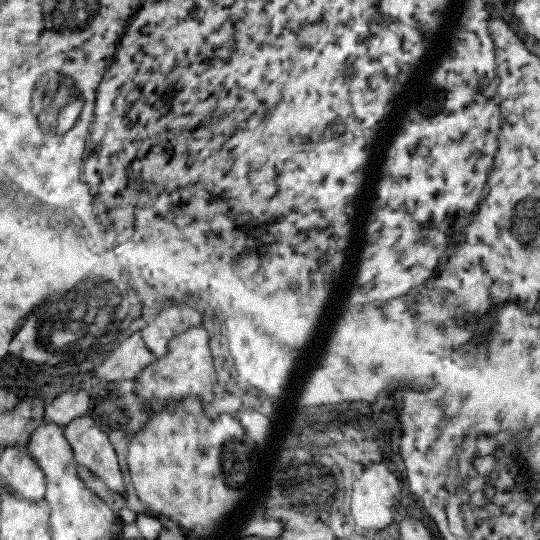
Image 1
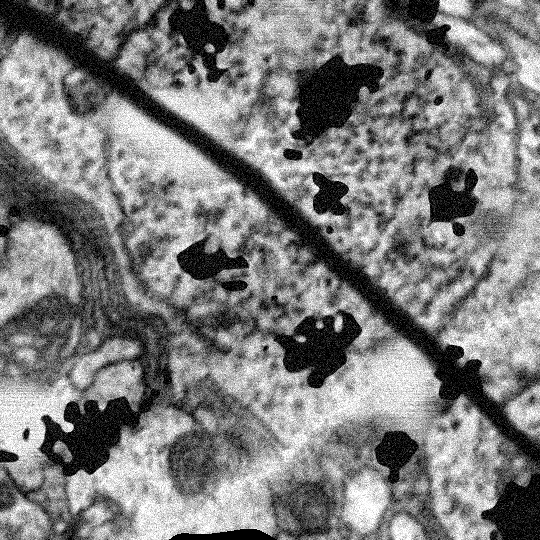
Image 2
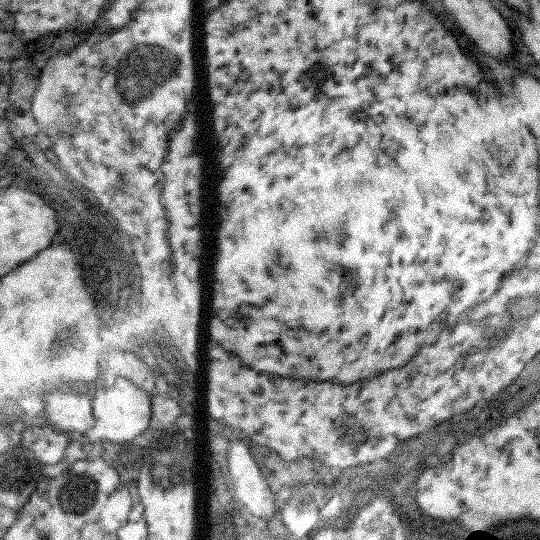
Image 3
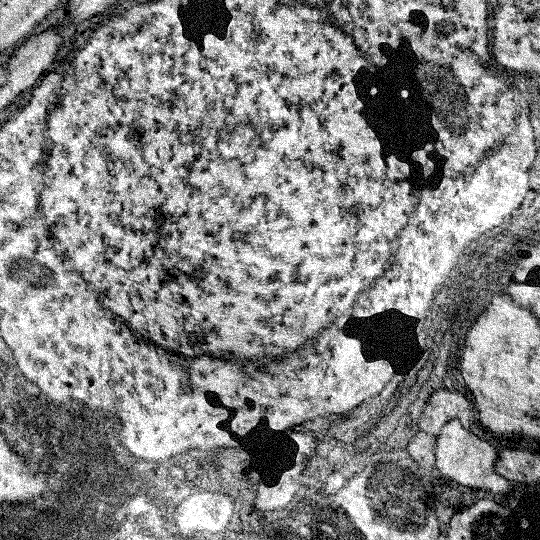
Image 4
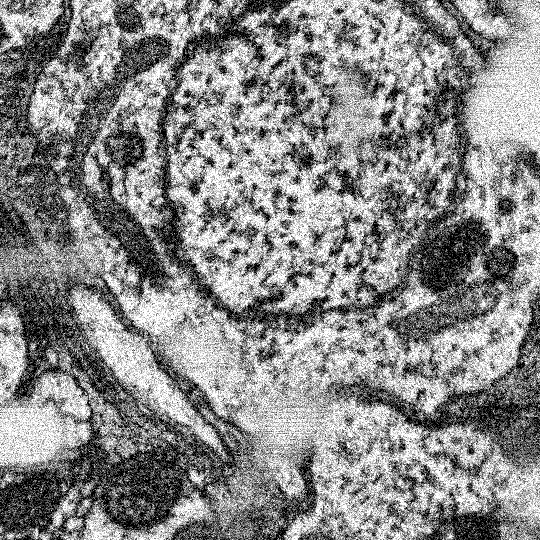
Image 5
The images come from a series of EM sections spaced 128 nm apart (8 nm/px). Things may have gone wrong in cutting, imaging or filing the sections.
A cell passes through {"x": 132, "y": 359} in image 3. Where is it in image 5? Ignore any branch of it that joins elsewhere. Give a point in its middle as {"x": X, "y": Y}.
{"x": 66, "y": 393}

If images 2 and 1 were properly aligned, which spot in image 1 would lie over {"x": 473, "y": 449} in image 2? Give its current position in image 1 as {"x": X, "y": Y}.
{"x": 449, "y": 440}

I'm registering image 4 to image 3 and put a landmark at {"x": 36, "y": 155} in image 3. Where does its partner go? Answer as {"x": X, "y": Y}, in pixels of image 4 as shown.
{"x": 536, "y": 191}

